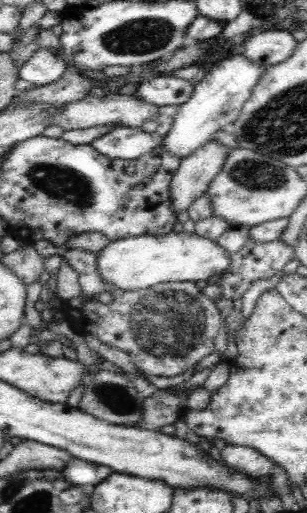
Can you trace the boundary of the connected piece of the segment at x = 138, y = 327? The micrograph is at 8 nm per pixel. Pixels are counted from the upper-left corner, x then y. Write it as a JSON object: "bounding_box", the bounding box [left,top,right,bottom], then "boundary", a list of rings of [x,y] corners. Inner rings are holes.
{"bounding_box":[60,250,222,378],"boundary":[[[68,250],[63,258],[79,273],[79,284],[84,296],[62,301],[60,314],[70,327],[79,334],[87,336],[87,340],[95,340],[95,344],[103,344],[103,348],[119,348],[131,356],[130,360],[143,373],[157,377],[171,378],[193,369],[200,360],[214,352],[213,340],[221,330],[222,315],[211,296],[203,292],[203,284],[194,281],[171,280],[170,283],[155,284],[154,287],[139,289],[123,289],[108,284],[99,270],[99,254],[89,251]],[[104,292],[111,294],[111,302],[102,304],[95,297]]]}

